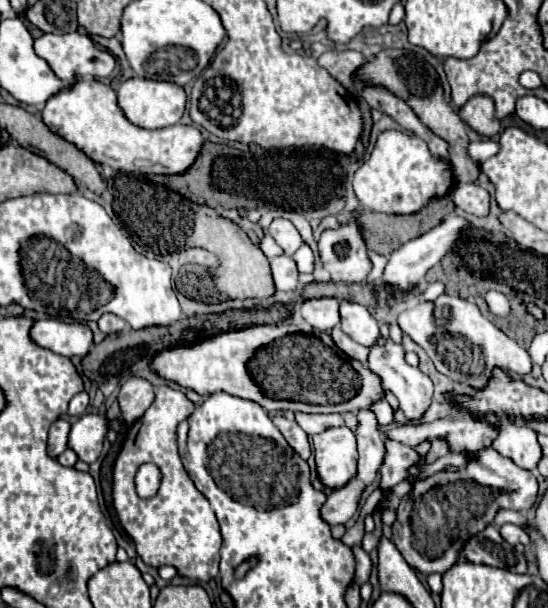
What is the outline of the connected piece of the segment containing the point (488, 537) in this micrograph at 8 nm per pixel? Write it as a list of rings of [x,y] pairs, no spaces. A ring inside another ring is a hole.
[[[490,526],[484,532],[480,532],[478,536],[474,536],[474,540],[470,540],[470,544],[466,544],[464,556],[472,564],[486,564],[486,566],[494,566],[494,568],[514,570],[516,574],[526,574],[528,572],[526,556],[514,550],[514,562],[512,562],[512,550],[514,550],[514,546],[510,546],[506,540],[502,540],[498,528]]]

